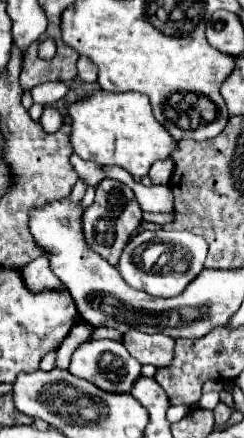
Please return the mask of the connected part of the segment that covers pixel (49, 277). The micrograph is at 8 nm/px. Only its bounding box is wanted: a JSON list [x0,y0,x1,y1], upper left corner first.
[22,255,66,293]

